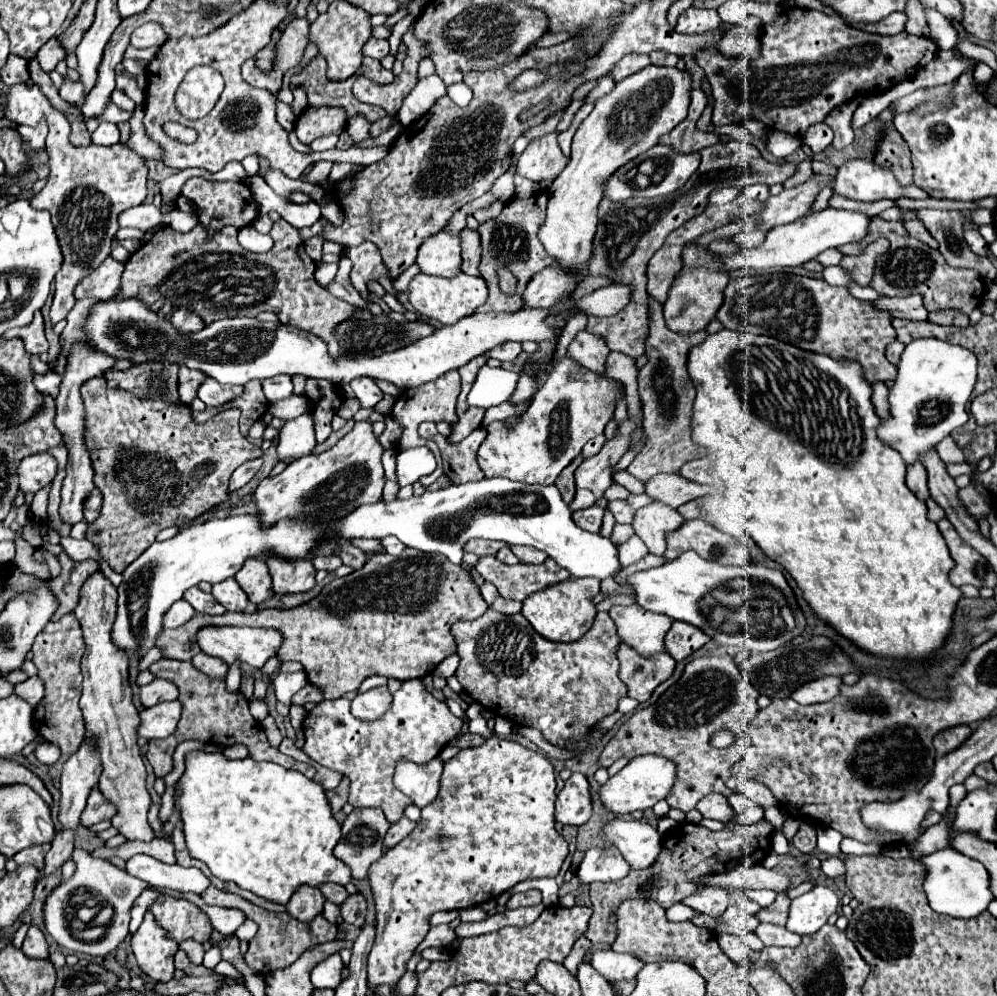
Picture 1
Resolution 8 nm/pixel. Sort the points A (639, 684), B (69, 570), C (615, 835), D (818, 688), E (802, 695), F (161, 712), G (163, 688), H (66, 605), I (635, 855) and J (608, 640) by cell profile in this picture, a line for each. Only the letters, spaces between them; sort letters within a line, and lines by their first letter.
A
B H
C I
D E
F
G
J

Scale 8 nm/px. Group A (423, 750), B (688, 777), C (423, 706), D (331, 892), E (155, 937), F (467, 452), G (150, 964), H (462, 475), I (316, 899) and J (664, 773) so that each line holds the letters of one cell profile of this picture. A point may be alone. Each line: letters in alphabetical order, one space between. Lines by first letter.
A C
B
D
E G
F H
I
J

